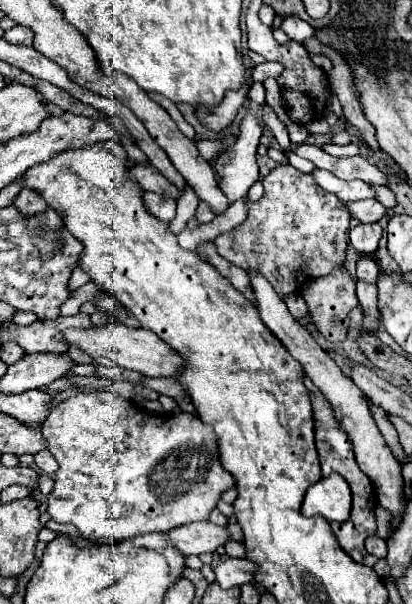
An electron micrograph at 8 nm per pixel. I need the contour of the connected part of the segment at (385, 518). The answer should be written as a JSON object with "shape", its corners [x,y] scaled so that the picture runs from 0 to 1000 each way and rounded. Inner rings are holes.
{"shape":[[[920,839],[910,843],[910,863],[915,863],[915,886],[925,892],[939,892],[939,882],[944,882],[944,863],[949,863],[949,849],[934,843],[934,839]]]}

